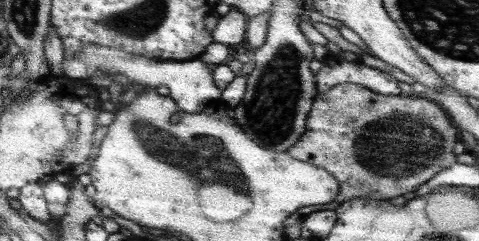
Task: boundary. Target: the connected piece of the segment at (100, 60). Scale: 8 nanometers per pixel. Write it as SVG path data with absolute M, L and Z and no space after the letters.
M96 44L84 45L84 48L73 58L65 57L62 62L63 75L71 80L92 82L92 74L100 71L106 75L122 75L133 84L138 83L138 85L148 85L148 87L154 88L165 85L170 90L169 96L186 113L208 110L207 106L211 101L220 100L221 91L216 87L212 70L212 66L206 65L198 57L190 60L148 59L116 48L106 48Z

